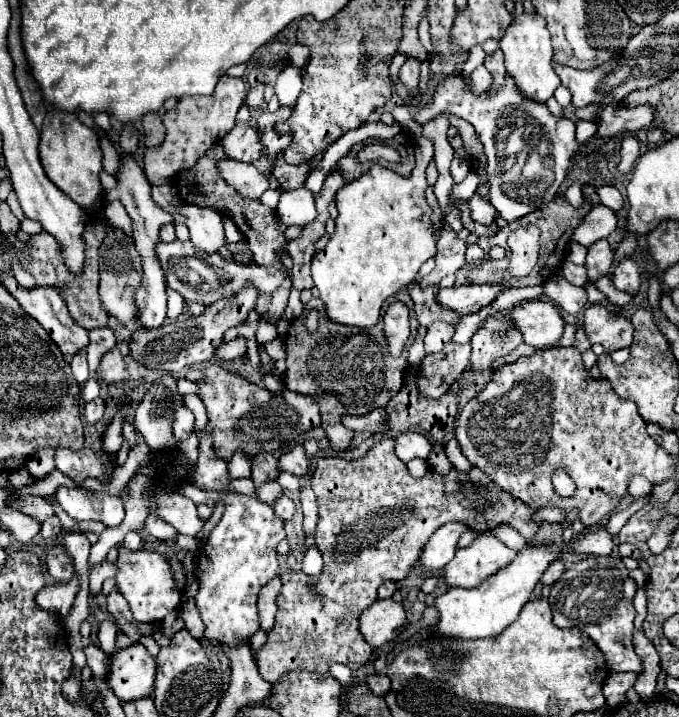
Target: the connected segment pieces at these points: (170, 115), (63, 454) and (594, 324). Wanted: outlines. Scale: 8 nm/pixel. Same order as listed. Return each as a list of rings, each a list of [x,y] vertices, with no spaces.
[[[222,76],[212,96],[184,96],[178,100],[176,108],[164,114],[164,126],[166,126],[166,138],[160,146],[154,146],[146,152],[146,164],[144,172],[152,186],[164,184],[164,180],[170,180],[176,172],[192,168],[206,150],[222,140],[236,124],[236,112],[242,106],[246,98],[246,84],[242,78],[230,78]]]
[[[96,436],[90,438],[80,452],[58,448],[54,454],[54,464],[62,474],[72,478],[76,484],[80,484],[84,478],[108,480],[116,468],[115,457],[100,454],[100,446],[102,446],[102,438]]]
[[[592,304],[584,312],[586,336],[592,344],[602,344],[608,354],[632,344],[632,322],[624,316],[612,314],[606,306]]]

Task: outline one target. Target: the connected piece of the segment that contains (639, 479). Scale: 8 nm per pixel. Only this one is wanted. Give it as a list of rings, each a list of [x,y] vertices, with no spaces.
[[[632,476],[630,486],[628,486],[628,494],[630,494],[632,498],[642,498],[642,496],[646,496],[650,490],[652,490],[652,484],[650,484],[644,476]]]

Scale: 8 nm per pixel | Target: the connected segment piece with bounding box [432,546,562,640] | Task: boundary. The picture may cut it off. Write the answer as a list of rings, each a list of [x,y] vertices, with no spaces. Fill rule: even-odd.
[[[526,546],[518,552],[512,564],[492,574],[488,580],[480,582],[476,588],[446,590],[444,594],[436,596],[436,608],[440,610],[440,620],[432,632],[438,632],[440,636],[470,638],[470,640],[498,636],[506,626],[510,626],[518,618],[522,606],[530,600],[530,594],[534,586],[538,584],[540,576],[544,574],[544,570],[552,562],[560,560],[560,556],[562,556],[562,550],[558,546]]]

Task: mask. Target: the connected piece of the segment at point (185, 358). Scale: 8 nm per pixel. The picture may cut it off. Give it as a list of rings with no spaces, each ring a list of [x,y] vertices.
[[[244,286],[244,290],[218,300],[216,304],[206,306],[204,314],[200,314],[198,318],[188,318],[188,320],[178,320],[178,322],[168,322],[162,324],[160,328],[154,330],[138,330],[132,338],[130,350],[132,350],[132,358],[136,362],[140,362],[146,368],[154,368],[154,370],[166,370],[166,372],[178,372],[202,362],[212,362],[214,360],[214,350],[216,346],[222,342],[222,336],[228,328],[232,326],[240,326],[242,320],[246,320],[248,312],[254,308],[254,302],[258,298],[258,290],[250,286]]]

